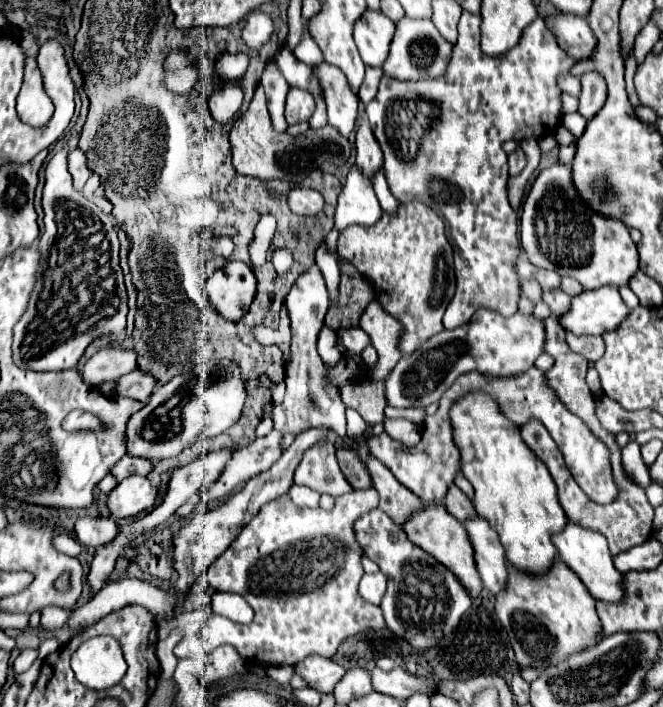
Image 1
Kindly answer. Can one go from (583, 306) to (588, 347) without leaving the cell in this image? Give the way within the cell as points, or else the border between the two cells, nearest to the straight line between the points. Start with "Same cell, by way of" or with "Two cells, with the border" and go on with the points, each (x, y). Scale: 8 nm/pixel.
Two cells, with the border (567, 331), (577, 334), (579, 337), (601, 336)

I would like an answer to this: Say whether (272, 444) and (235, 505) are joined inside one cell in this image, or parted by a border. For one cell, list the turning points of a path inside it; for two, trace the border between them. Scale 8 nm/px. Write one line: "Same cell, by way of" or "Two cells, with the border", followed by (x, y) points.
Two cells, with the border (230, 495), (238, 490), (243, 483), (250, 480), (250, 478), (270, 470), (285, 451)

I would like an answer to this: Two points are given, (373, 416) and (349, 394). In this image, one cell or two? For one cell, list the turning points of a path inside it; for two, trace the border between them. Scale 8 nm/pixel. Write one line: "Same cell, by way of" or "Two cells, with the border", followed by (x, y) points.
Same cell, by way of (365, 402)

